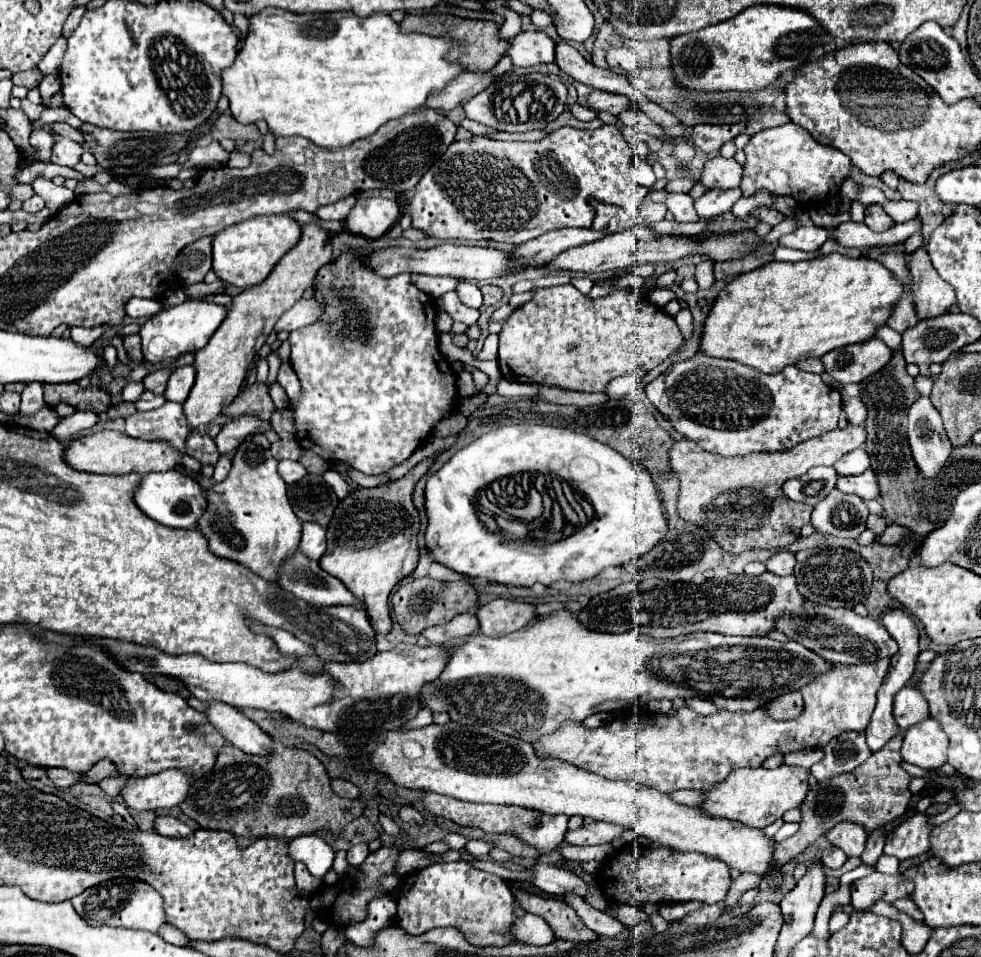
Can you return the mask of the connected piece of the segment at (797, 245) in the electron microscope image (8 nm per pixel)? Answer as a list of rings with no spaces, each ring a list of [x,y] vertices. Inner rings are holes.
[[[798,210],[796,216],[800,220],[798,230],[792,232],[792,234],[782,236],[778,240],[778,244],[794,248],[794,250],[802,250],[802,252],[814,252],[814,250],[818,250],[828,240],[828,232],[824,228],[816,226],[804,210]]]

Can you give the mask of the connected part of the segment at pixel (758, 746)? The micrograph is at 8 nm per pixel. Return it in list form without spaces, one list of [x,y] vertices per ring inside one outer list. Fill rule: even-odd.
[[[882,658],[872,664],[858,664],[858,666],[834,664],[830,672],[812,680],[810,686],[816,686],[816,688],[806,688],[802,692],[806,706],[804,706],[804,712],[794,720],[784,720],[784,722],[772,720],[764,712],[764,708],[758,708],[752,712],[716,712],[710,716],[702,716],[692,708],[682,706],[668,714],[650,714],[650,722],[648,722],[648,714],[638,714],[624,720],[612,720],[610,724],[600,726],[596,730],[588,730],[584,724],[566,722],[560,726],[558,732],[550,736],[542,736],[540,740],[532,742],[532,746],[540,756],[560,758],[568,764],[576,764],[578,768],[604,776],[606,780],[636,780],[638,784],[656,788],[660,792],[674,792],[684,788],[706,790],[720,784],[736,768],[758,768],[768,756],[776,752],[788,754],[788,752],[806,750],[806,748],[824,748],[824,744],[828,744],[832,738],[840,736],[846,730],[864,730],[872,716],[872,708],[876,706],[876,692],[882,686],[888,664],[890,664],[888,658]]]

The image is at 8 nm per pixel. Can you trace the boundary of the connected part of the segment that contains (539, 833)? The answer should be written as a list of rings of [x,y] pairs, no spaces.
[[[426,792],[424,794],[424,804],[426,804],[426,810],[436,814],[436,816],[442,816],[446,820],[452,820],[454,824],[458,826],[470,826],[470,828],[480,828],[484,832],[490,832],[490,834],[504,834],[508,830],[514,830],[516,836],[526,842],[526,844],[532,844],[536,846],[540,852],[552,852],[556,850],[560,844],[562,844],[562,836],[566,834],[568,830],[568,816],[564,816],[566,820],[534,820],[536,814],[542,814],[542,812],[536,812],[536,810],[524,810],[520,806],[494,806],[494,804],[474,804],[474,802],[462,802],[462,800],[454,800],[454,798],[448,798],[448,796],[438,796],[438,794],[432,794],[432,792]]]

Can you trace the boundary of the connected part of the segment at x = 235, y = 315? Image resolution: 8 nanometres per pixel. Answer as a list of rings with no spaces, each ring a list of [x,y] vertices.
[[[306,224],[302,226],[300,242],[282,256],[272,274],[262,284],[250,286],[238,296],[234,296],[228,316],[224,318],[216,334],[210,338],[210,344],[206,344],[204,350],[194,352],[196,384],[192,386],[192,392],[184,402],[184,416],[190,428],[210,424],[222,412],[222,408],[226,408],[238,396],[250,364],[254,362],[258,350],[274,330],[278,318],[304,296],[304,290],[314,284],[316,272],[324,264],[328,264],[330,258],[332,246],[328,230],[318,228],[316,224]]]

